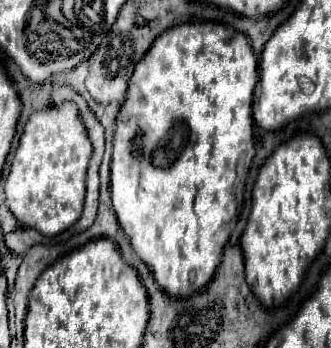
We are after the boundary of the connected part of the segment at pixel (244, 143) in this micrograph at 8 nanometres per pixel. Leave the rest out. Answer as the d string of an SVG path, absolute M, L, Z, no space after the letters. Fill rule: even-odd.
M190 20L178 26L172 26L166 30L166 34L160 34L150 50L142 56L142 62L138 62L130 86L128 86L128 96L126 102L122 104L118 118L116 118L116 132L114 132L114 154L112 154L112 166L110 166L110 184L112 184L112 206L116 210L116 218L130 236L130 244L134 246L134 252L142 262L148 264L152 270L156 282L160 288L166 290L166 294L184 298L200 288L204 288L210 278L216 272L216 266L222 260L222 248L230 238L230 232L236 224L236 202L242 196L244 180L248 176L248 168L254 158L254 120L252 120L252 92L258 82L258 58L256 52L250 46L250 40L246 34L236 32L230 26L216 24L216 22L200 22L200 20Z

